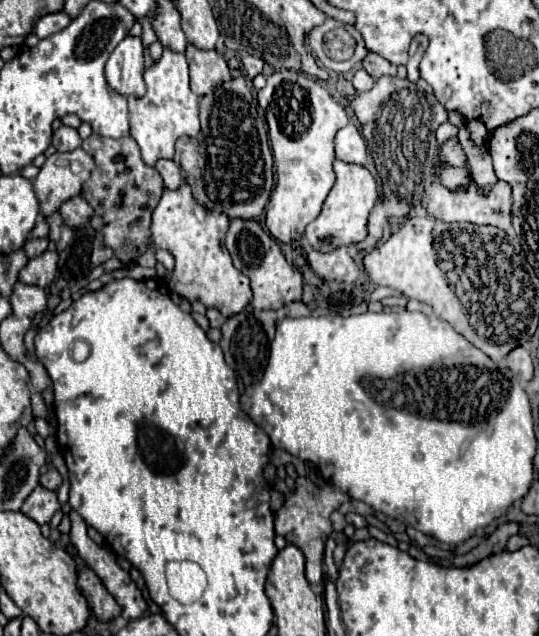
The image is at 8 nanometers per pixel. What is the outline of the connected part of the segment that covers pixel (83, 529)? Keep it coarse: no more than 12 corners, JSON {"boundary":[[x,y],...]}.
{"boundary":[[69,513],[69,538],[79,558],[101,578],[123,606],[126,620],[147,604],[117,564],[115,554],[87,536],[87,524]]}

